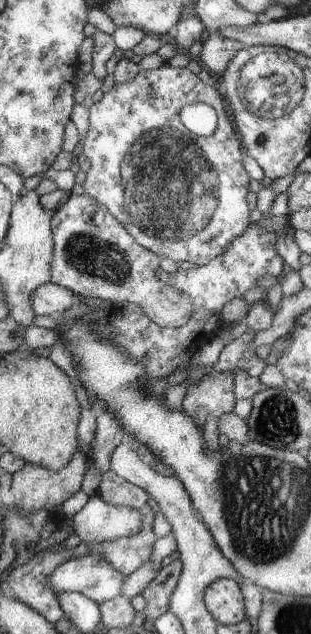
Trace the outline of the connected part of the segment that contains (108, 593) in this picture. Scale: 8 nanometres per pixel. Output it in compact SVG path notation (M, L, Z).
M102 556L70 559L60 564L50 576L56 598L62 596L62 592L76 592L98 604L122 595L124 582L126 576Z

